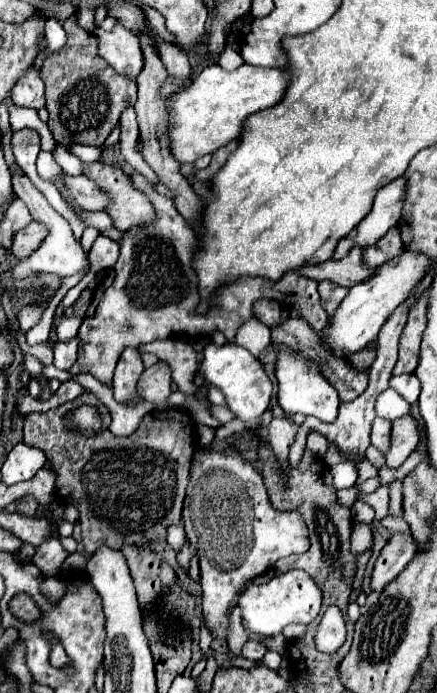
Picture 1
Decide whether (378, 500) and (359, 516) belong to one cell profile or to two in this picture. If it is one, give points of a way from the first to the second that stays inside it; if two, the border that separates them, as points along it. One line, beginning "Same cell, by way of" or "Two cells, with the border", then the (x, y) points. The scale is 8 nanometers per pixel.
Two cells, with the border (358, 501), (362, 501), (366, 504), (369, 504), (375, 510), (375, 519)

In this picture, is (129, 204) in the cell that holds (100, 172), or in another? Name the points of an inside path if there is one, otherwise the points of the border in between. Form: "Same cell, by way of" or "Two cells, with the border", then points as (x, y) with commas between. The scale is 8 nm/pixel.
Same cell, by way of (116, 187)

